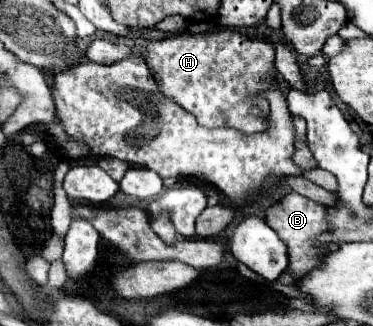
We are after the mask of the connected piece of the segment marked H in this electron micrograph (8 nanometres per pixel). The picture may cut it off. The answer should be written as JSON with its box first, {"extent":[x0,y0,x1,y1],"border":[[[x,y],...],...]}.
{"extent":[143,31,277,135],"border":[[[239,31],[177,35],[151,41],[143,51],[159,91],[193,113],[203,127],[231,127],[243,135],[261,133],[269,127],[267,91],[277,89],[275,49],[269,41],[249,39]]]}

